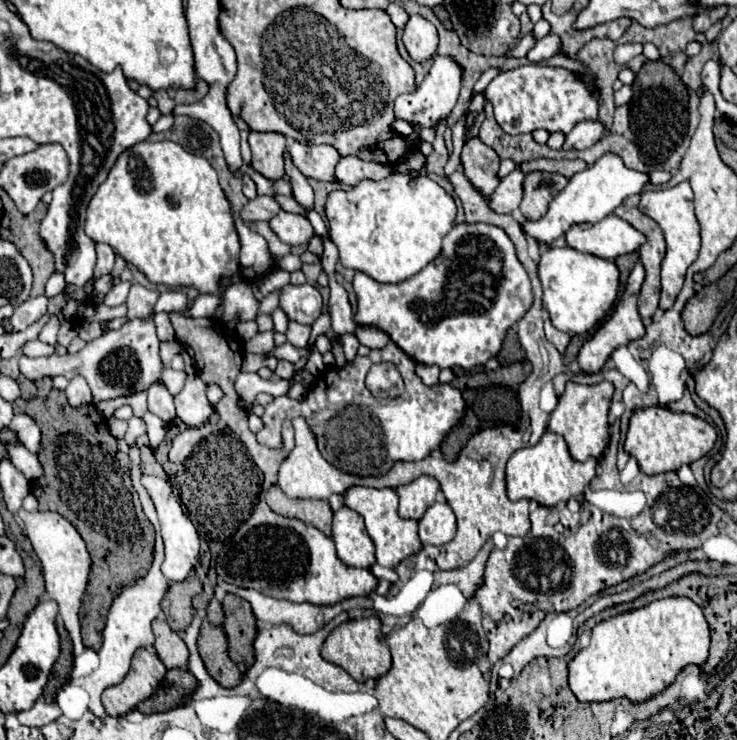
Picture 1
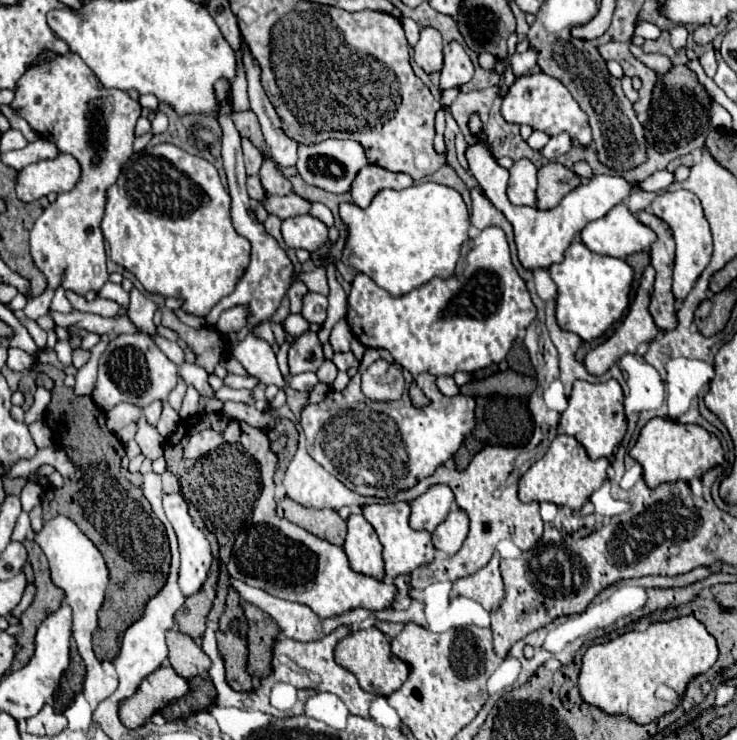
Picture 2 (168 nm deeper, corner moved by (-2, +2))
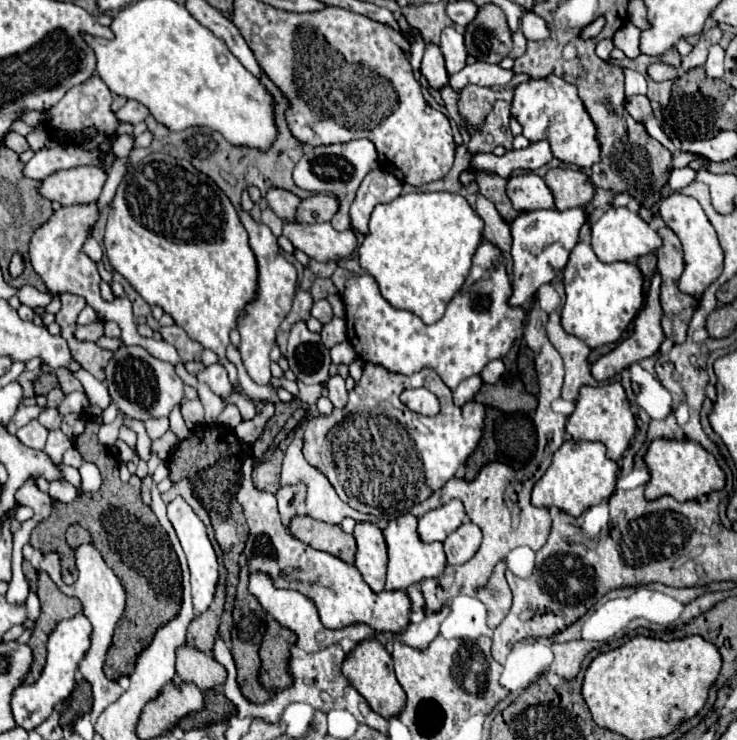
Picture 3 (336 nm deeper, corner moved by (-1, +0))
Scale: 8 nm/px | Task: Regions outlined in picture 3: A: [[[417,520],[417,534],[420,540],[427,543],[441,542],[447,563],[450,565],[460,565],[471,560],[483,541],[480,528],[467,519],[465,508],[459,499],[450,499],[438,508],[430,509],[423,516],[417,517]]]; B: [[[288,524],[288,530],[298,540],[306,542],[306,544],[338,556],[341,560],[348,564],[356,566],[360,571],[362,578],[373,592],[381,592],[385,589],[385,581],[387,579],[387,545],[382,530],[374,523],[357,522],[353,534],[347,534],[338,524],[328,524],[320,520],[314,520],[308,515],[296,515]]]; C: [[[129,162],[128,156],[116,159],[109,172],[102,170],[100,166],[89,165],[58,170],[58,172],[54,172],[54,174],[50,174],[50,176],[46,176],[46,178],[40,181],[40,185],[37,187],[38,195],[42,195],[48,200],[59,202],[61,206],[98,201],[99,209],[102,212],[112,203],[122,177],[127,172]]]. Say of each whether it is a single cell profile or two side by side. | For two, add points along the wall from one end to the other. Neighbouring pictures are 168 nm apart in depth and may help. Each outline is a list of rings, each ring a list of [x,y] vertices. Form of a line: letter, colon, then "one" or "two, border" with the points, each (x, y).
A: two, border (466, 518), (454, 529), (441, 542)
B: two, border (353, 534), (356, 545), (353, 563)
C: two, border (107, 172), (107, 178), (97, 197), (98, 200)

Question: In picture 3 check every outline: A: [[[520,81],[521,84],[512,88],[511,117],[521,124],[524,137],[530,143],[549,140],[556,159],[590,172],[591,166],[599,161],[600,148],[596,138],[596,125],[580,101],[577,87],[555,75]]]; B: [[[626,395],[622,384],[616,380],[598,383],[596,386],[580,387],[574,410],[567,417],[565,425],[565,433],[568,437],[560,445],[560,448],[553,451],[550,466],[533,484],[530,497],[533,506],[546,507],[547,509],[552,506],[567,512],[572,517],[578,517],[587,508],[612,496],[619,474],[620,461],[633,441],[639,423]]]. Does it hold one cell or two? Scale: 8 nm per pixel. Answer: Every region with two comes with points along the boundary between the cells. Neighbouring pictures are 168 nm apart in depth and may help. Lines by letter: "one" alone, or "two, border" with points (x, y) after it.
A: one
B: two, border (567, 437), (576, 440), (599, 441), (606, 448), (605, 455), (619, 463)

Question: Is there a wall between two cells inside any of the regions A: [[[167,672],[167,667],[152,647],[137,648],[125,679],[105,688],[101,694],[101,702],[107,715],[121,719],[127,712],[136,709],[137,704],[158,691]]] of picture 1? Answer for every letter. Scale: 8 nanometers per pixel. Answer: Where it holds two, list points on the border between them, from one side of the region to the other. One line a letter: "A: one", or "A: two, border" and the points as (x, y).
A: one

